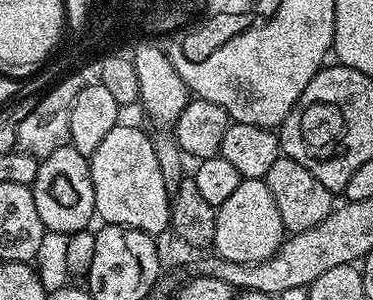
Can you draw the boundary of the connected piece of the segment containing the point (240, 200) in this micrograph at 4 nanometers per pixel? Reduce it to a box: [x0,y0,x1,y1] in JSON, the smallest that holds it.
[212,178,285,264]

